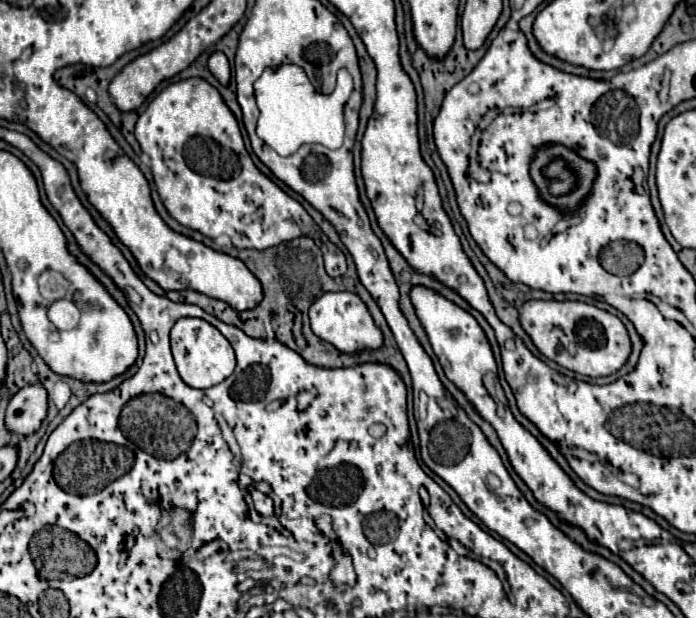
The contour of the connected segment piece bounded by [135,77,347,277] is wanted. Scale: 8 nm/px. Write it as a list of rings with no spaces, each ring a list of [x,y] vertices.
[[[195,77],[195,79],[177,81],[165,87],[137,119],[135,137],[141,145],[141,151],[147,153],[151,159],[153,181],[165,209],[183,227],[195,229],[209,239],[217,239],[219,235],[229,235],[231,243],[237,249],[259,249],[259,251],[275,247],[283,241],[291,241],[295,237],[307,235],[307,237],[313,237],[315,243],[321,247],[325,257],[325,269],[331,277],[339,277],[347,271],[343,251],[327,239],[327,235],[309,217],[303,205],[293,197],[289,197],[283,189],[279,189],[267,175],[263,175],[255,167],[255,163],[251,161],[245,149],[235,115],[225,105],[219,91],[211,87],[205,79]]]

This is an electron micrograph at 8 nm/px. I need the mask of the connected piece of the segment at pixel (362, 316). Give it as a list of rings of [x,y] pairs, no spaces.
[[[323,293],[309,309],[311,329],[317,337],[333,343],[339,351],[357,353],[367,347],[379,347],[383,343],[381,331],[375,327],[365,303],[355,293]]]

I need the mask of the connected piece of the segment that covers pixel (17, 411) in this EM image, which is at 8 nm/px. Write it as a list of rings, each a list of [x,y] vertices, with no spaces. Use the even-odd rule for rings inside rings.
[[[27,385],[19,389],[5,411],[7,431],[13,435],[33,435],[47,417],[47,391],[39,385]]]

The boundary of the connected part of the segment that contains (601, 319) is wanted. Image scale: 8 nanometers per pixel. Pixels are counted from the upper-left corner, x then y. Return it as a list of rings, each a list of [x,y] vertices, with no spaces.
[[[527,301],[519,319],[545,357],[579,375],[605,377],[617,373],[631,355],[631,339],[621,319],[583,301]]]

